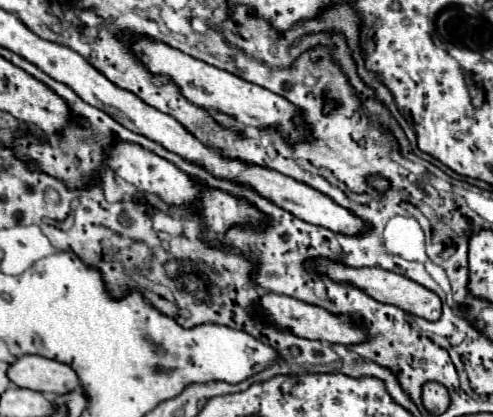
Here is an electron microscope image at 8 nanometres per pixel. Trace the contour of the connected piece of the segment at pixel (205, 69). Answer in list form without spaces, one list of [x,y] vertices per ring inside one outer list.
[[[148,37],[138,39],[132,49],[152,73],[166,73],[168,77],[172,77],[172,81],[176,81],[176,85],[180,87],[184,97],[188,97],[194,105],[226,113],[246,127],[276,125],[282,131],[282,135],[288,137],[288,141],[300,141],[306,137],[306,133],[300,133],[300,129],[292,121],[294,115],[298,113],[298,109],[294,105],[290,105],[284,97],[280,97],[280,95],[276,95],[276,93],[272,93],[260,85],[248,83],[248,81],[244,81],[244,79],[240,79],[228,71],[212,67],[204,61],[198,61],[198,59],[194,59],[194,57],[190,57],[178,49],[172,49],[164,43],[152,41]]]

